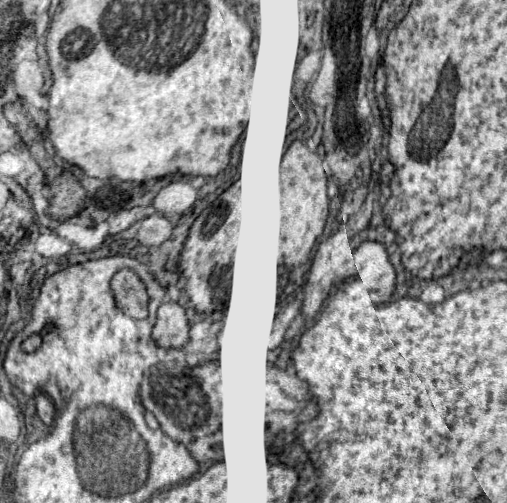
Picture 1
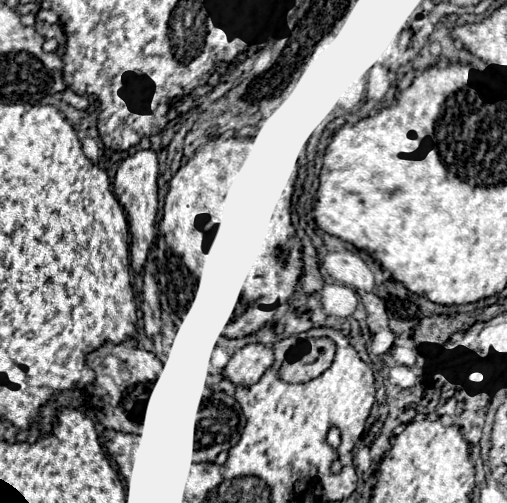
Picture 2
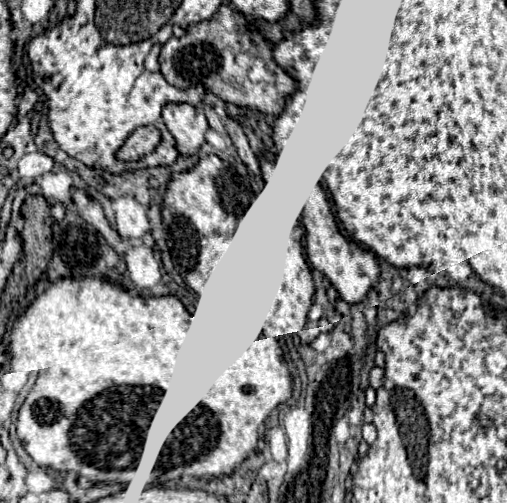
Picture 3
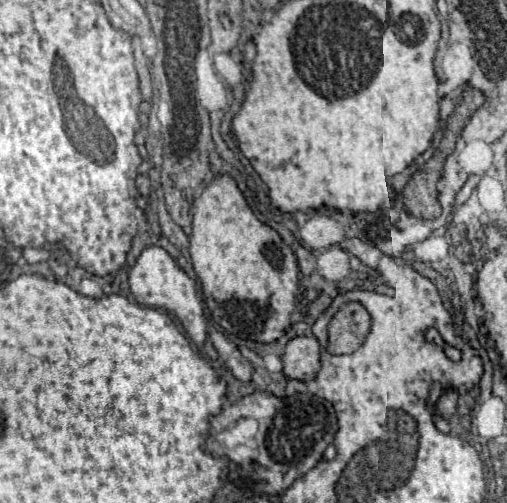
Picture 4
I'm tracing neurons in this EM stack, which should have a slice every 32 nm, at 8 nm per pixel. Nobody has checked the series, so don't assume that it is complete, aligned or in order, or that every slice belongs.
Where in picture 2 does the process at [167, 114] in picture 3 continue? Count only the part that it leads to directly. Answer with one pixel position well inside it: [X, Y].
[246, 367]

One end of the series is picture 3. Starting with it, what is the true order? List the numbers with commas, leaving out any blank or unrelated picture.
3, 1, 4, 2

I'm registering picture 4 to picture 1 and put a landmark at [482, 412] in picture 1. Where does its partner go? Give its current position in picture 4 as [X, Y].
[41, 418]

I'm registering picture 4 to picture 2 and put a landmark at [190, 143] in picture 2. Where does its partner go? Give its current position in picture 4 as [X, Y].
[178, 213]

